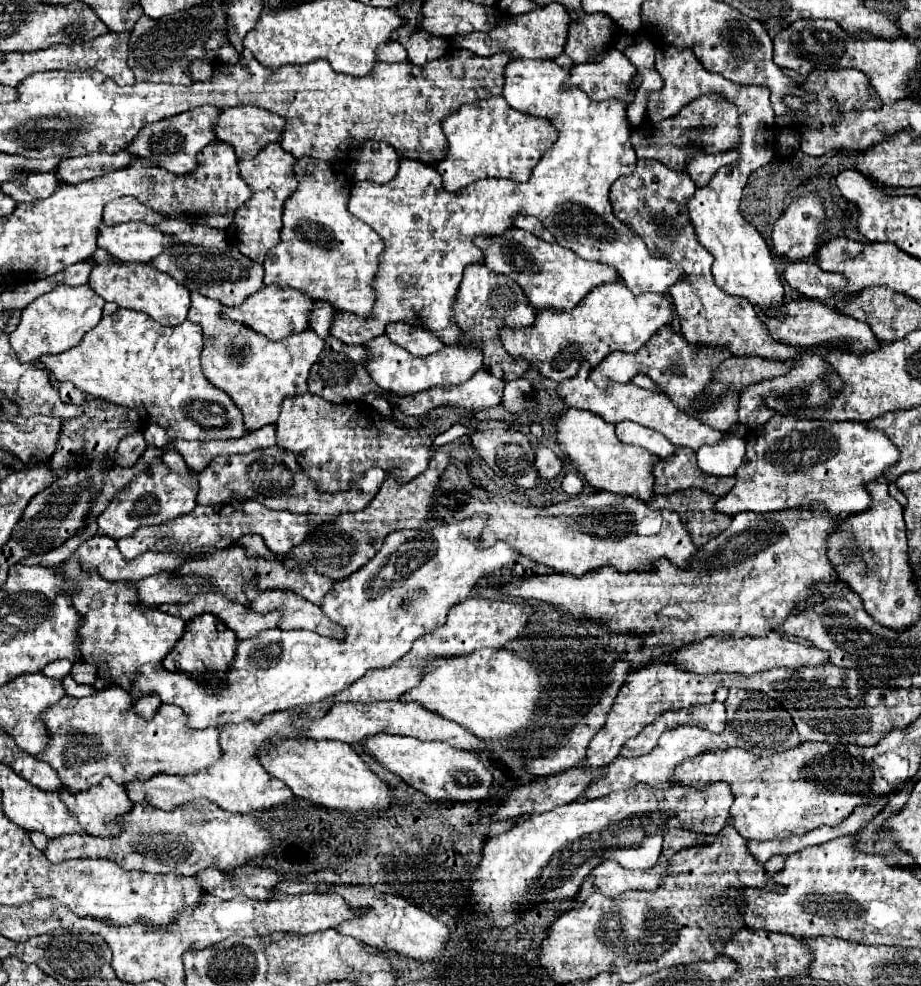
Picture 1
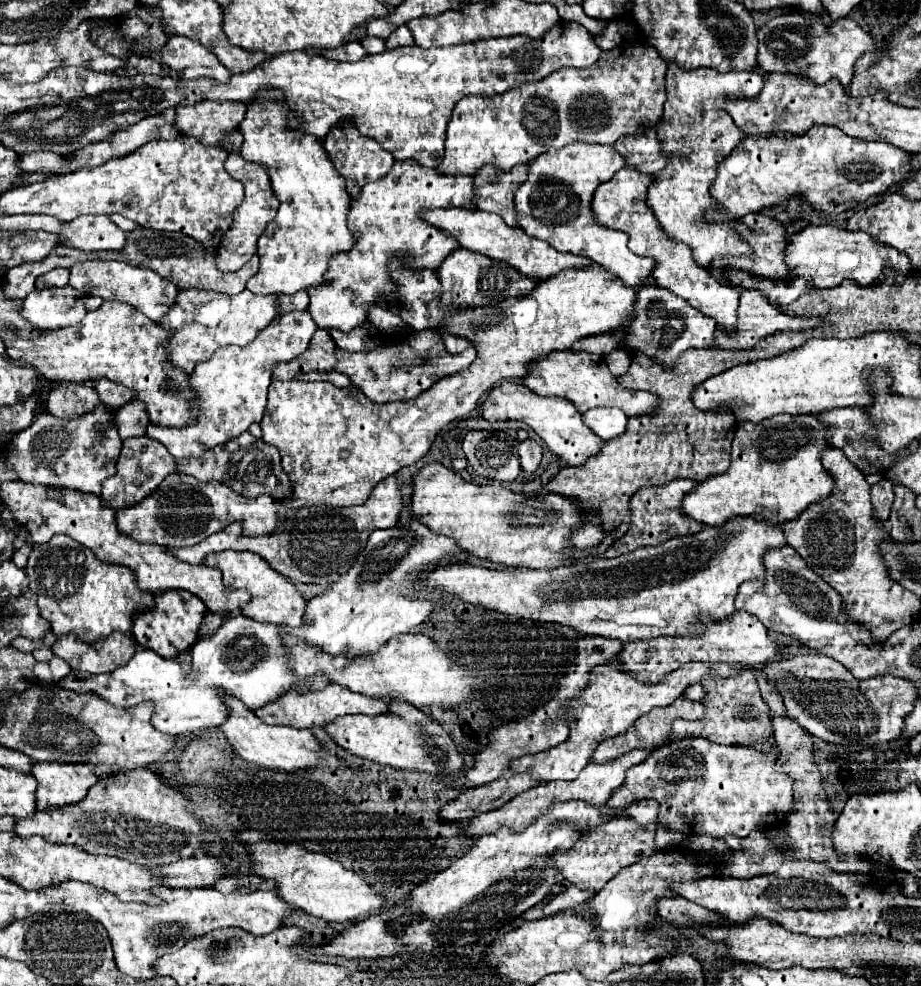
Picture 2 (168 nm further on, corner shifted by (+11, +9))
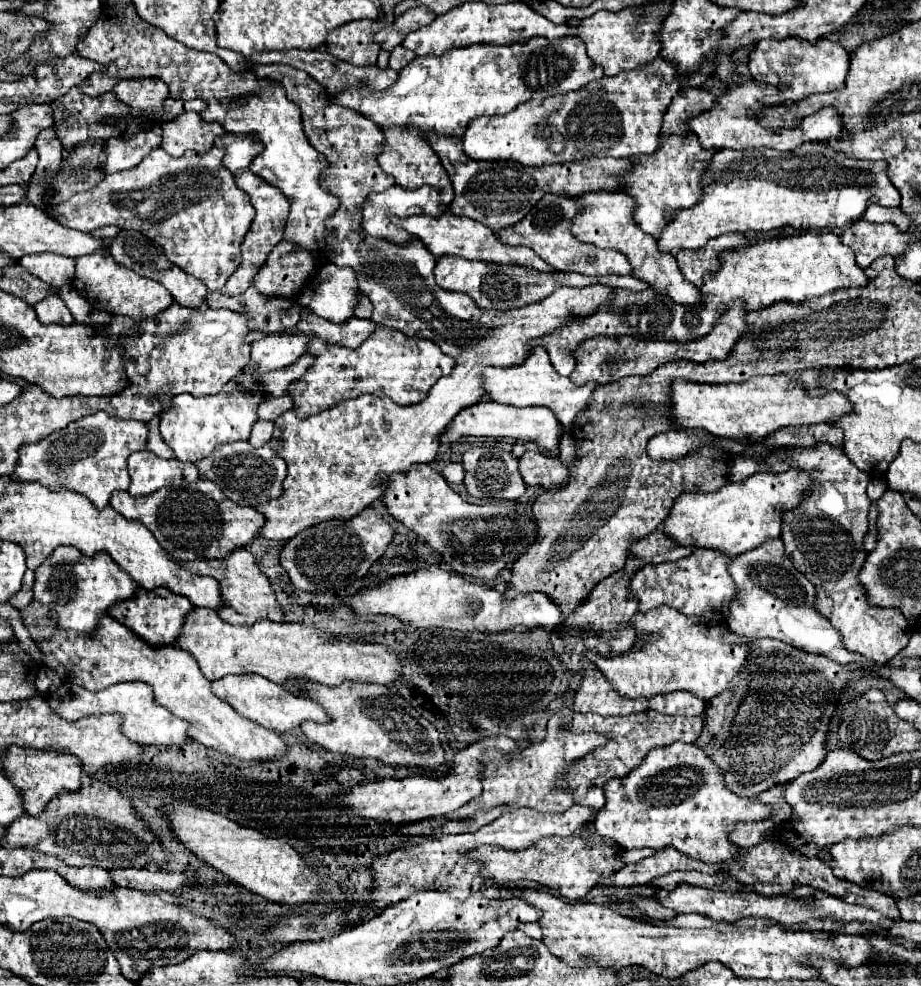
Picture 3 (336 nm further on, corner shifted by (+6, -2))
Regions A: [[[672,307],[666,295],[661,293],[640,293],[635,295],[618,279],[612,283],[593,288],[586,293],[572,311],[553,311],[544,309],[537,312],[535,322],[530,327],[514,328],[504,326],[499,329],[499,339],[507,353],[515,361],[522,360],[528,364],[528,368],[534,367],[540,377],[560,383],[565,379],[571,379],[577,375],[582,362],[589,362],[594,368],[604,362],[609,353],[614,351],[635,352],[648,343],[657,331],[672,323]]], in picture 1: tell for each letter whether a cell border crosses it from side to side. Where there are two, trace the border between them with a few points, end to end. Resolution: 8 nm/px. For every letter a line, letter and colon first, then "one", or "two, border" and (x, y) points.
A: one

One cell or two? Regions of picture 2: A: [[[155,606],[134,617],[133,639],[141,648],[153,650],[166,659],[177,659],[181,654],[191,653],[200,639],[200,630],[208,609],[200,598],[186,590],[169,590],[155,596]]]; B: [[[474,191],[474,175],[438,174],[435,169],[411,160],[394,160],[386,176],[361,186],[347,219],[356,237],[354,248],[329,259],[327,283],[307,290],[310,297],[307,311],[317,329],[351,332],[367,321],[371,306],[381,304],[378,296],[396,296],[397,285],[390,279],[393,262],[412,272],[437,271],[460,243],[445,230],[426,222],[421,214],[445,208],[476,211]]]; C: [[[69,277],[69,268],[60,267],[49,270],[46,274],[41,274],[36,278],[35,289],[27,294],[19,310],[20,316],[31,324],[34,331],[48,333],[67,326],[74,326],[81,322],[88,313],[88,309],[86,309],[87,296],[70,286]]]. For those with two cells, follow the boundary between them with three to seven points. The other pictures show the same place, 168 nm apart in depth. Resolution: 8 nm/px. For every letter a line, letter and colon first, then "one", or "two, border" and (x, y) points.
A: one
B: one
C: two, border (68, 283), (60, 286), (35, 289)

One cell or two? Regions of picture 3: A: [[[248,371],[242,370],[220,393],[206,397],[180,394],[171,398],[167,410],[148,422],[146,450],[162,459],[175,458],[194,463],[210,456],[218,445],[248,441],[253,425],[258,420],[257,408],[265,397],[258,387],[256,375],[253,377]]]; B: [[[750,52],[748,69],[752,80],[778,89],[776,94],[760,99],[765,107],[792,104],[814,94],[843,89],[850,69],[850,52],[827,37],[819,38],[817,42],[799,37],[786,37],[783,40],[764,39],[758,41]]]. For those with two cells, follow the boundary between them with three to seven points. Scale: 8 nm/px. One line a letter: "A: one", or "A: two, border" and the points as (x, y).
A: two, border (160, 416), (159, 434), (171, 449), (174, 457)
B: one

